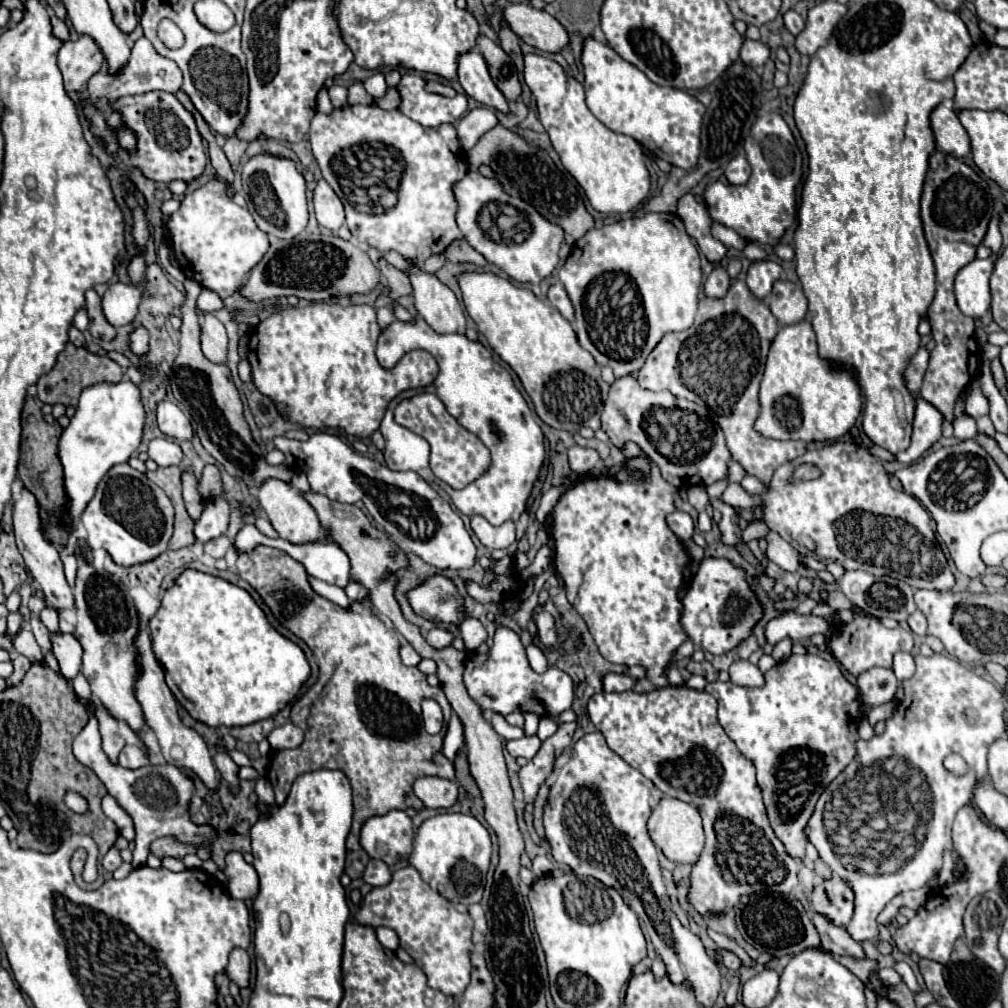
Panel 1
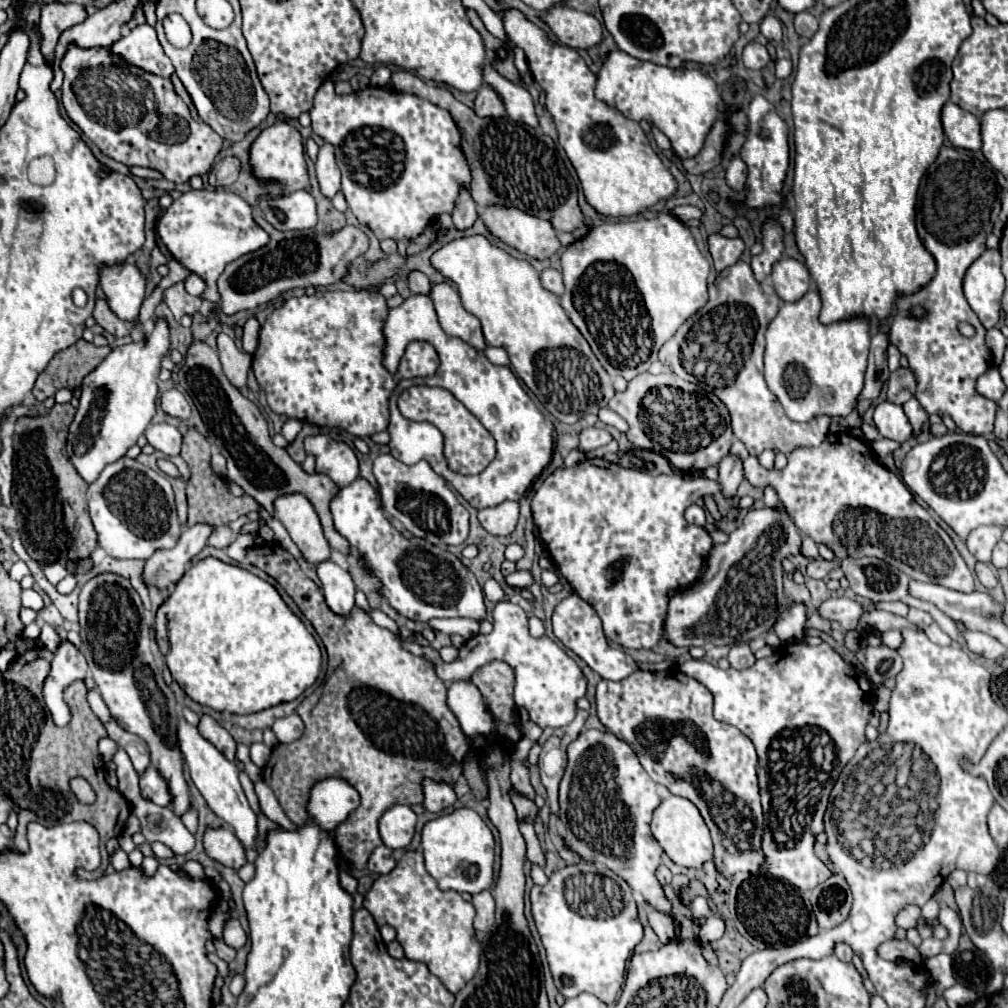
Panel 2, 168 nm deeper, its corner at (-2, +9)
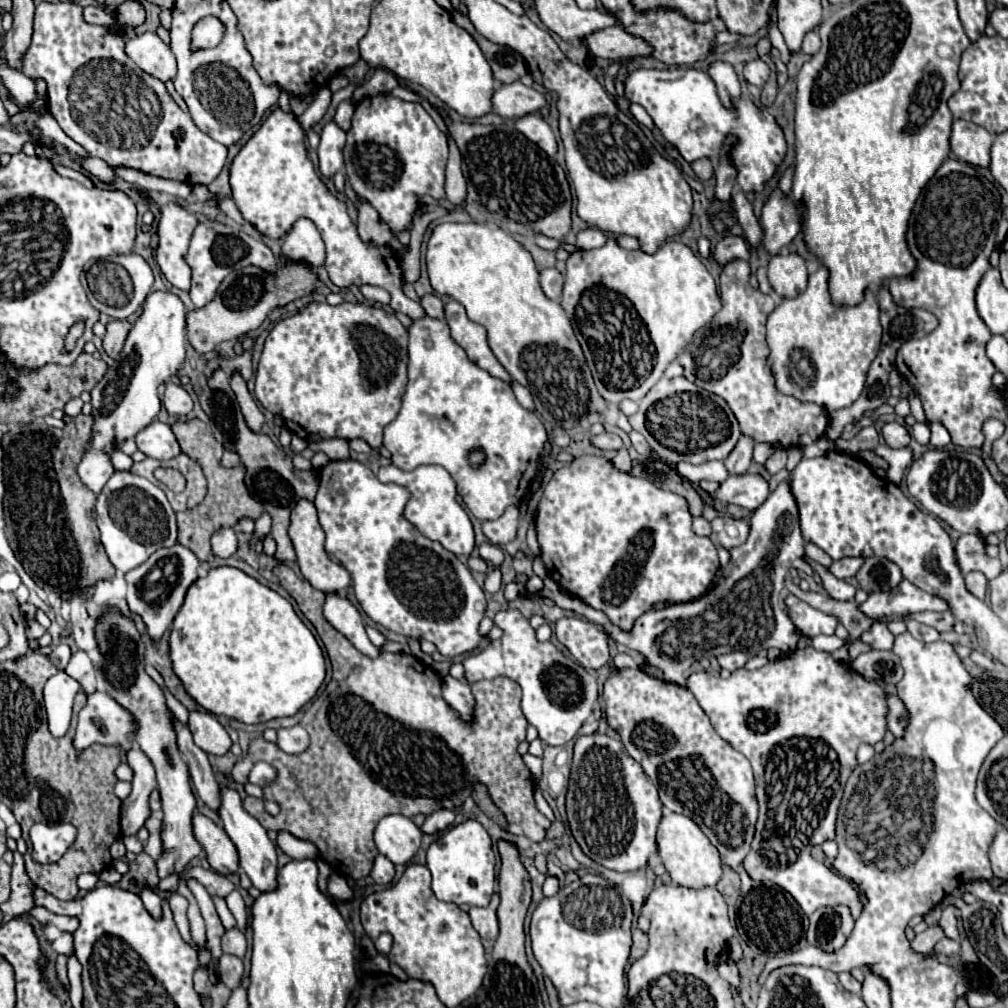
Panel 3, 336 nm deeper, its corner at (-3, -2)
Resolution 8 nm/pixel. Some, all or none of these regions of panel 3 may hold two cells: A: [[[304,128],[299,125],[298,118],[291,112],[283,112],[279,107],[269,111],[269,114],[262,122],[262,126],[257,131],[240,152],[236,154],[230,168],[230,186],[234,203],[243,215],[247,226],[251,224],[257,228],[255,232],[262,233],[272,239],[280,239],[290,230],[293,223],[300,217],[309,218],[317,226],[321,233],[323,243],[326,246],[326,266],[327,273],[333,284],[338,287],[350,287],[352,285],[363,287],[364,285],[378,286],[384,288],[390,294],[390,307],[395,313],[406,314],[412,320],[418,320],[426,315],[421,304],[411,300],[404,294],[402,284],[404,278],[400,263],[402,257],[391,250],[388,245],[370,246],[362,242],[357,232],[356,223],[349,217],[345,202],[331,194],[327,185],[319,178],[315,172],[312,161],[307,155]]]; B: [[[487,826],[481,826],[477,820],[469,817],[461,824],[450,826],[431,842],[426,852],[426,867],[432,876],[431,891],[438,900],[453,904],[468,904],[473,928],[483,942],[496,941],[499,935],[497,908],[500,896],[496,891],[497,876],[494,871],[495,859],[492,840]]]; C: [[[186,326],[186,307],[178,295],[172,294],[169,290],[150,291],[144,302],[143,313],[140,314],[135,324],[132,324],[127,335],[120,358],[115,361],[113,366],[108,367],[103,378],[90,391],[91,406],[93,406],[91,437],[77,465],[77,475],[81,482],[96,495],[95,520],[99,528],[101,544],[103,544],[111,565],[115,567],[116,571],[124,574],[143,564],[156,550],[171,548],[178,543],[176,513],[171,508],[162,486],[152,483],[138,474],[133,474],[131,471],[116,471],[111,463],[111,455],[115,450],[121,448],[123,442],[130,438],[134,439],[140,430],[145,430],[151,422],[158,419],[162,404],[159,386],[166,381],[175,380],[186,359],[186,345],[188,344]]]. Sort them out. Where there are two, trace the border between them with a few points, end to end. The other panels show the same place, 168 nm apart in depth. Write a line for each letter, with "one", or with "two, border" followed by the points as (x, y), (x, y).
A: one
B: two, border (495, 890), (486, 905), (470, 907)
C: two, border (115, 470), (105, 483), (97, 495)

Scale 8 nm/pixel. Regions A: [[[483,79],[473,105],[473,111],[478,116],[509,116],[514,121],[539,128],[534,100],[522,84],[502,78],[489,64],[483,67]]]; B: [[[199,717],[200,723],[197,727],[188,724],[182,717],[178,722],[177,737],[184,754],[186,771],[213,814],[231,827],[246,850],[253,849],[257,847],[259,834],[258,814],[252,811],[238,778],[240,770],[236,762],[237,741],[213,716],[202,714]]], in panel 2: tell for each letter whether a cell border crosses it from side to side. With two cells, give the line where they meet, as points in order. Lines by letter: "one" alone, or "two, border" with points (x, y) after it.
A: two, border (484, 82), (487, 82), (500, 95), (507, 115)
B: two, border (197, 727), (197, 731), (203, 738), (209, 740), (229, 760), (235, 761)

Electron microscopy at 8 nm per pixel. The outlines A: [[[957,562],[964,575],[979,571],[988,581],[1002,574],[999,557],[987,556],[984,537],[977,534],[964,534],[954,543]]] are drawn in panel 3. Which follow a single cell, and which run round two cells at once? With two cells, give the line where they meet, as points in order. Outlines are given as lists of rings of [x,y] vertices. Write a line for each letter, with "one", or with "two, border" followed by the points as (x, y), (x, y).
A: one

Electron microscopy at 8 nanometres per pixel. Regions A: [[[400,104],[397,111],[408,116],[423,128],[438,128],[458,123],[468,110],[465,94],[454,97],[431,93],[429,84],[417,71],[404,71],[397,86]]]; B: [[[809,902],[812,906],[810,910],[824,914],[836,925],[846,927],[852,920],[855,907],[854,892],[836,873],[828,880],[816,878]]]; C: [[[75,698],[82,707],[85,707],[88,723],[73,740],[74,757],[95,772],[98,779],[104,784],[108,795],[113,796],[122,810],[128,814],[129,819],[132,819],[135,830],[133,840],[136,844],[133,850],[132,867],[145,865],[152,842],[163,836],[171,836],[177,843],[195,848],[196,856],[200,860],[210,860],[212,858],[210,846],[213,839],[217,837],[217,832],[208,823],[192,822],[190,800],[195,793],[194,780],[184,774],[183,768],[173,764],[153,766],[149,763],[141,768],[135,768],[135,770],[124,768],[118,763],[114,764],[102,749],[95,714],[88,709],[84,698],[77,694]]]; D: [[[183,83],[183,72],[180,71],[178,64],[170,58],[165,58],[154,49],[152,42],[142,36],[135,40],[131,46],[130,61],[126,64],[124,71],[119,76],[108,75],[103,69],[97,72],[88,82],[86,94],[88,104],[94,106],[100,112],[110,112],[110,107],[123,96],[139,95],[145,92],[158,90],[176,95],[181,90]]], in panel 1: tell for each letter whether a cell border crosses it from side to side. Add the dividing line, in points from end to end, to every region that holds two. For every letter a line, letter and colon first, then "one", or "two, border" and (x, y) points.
A: one
B: one
C: one
D: one

